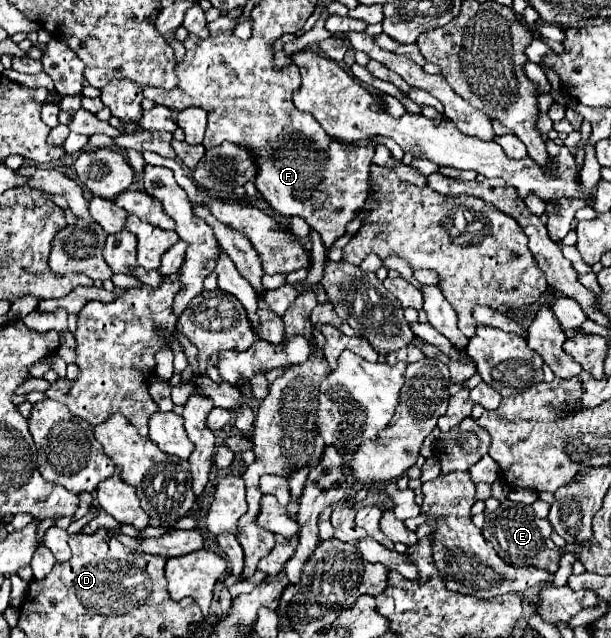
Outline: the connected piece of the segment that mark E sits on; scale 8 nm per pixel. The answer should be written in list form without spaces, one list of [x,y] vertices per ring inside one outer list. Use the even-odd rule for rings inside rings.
[[[503,501],[499,509],[485,517],[483,537],[493,545],[503,561],[515,567],[537,567],[549,573],[555,573],[559,567],[559,547],[551,541],[553,527],[547,519],[539,519],[531,515],[531,505],[521,505],[513,501]]]

